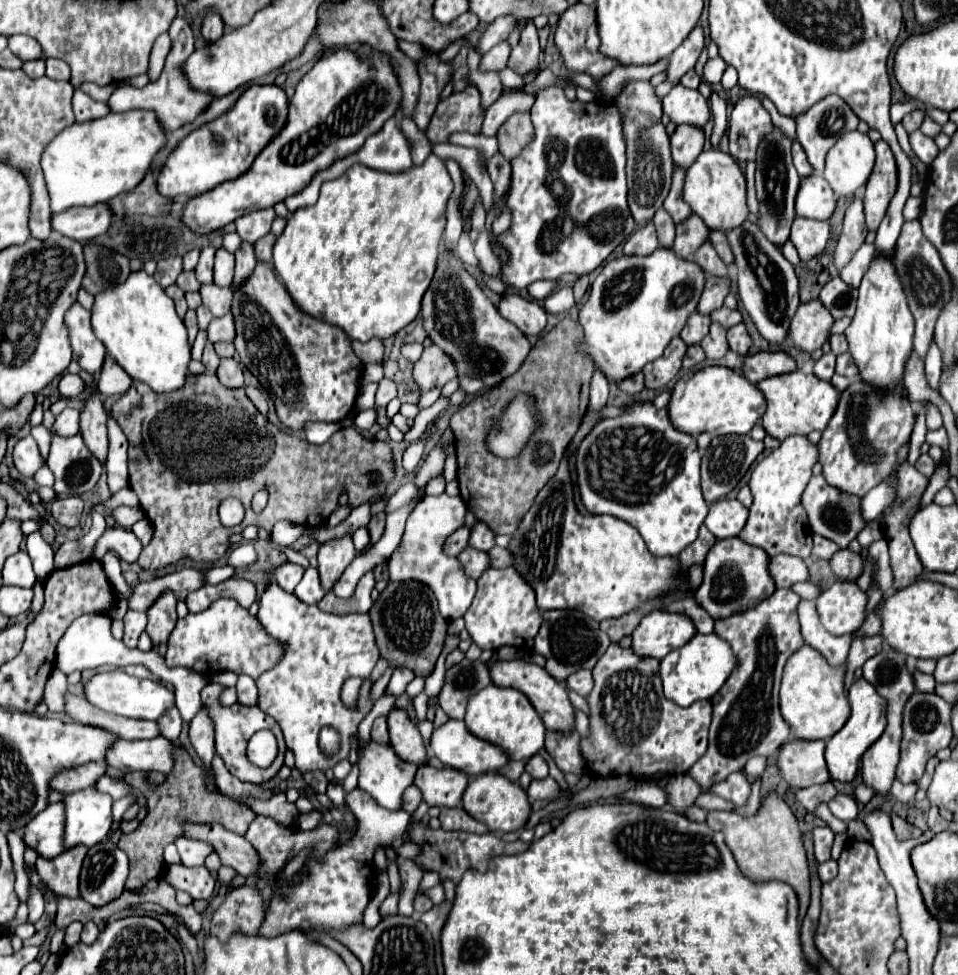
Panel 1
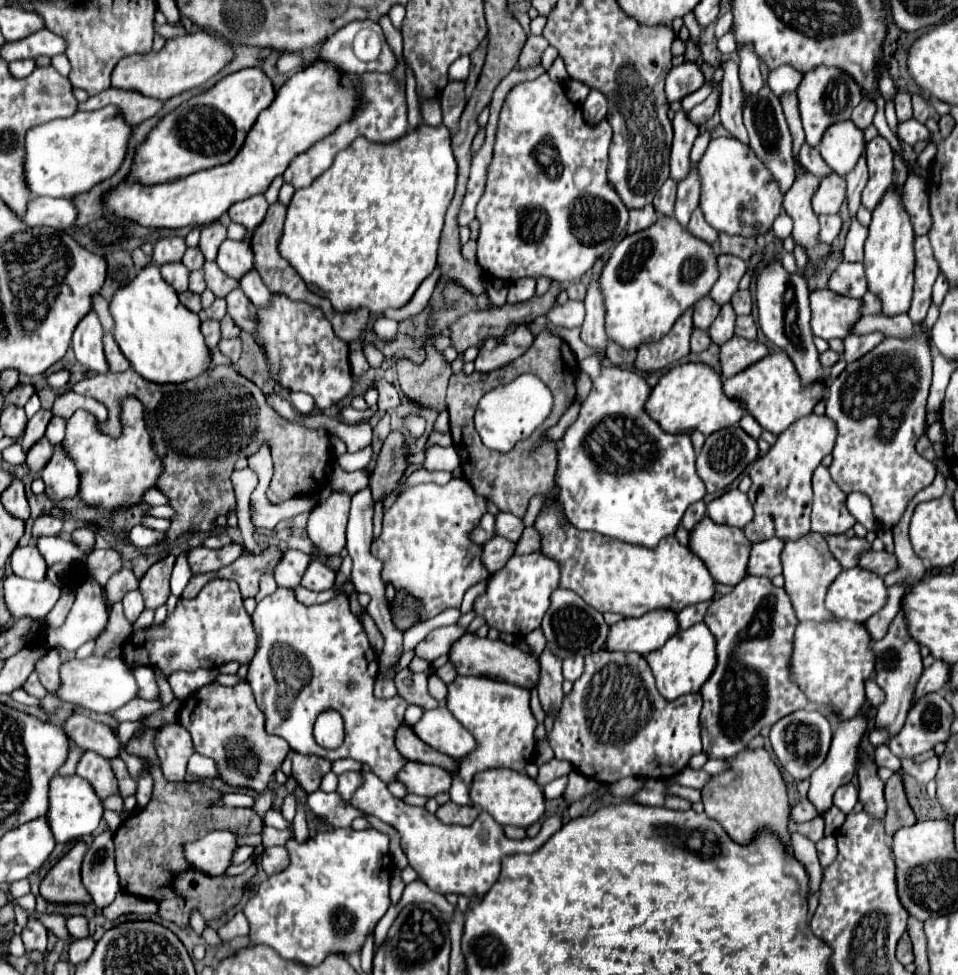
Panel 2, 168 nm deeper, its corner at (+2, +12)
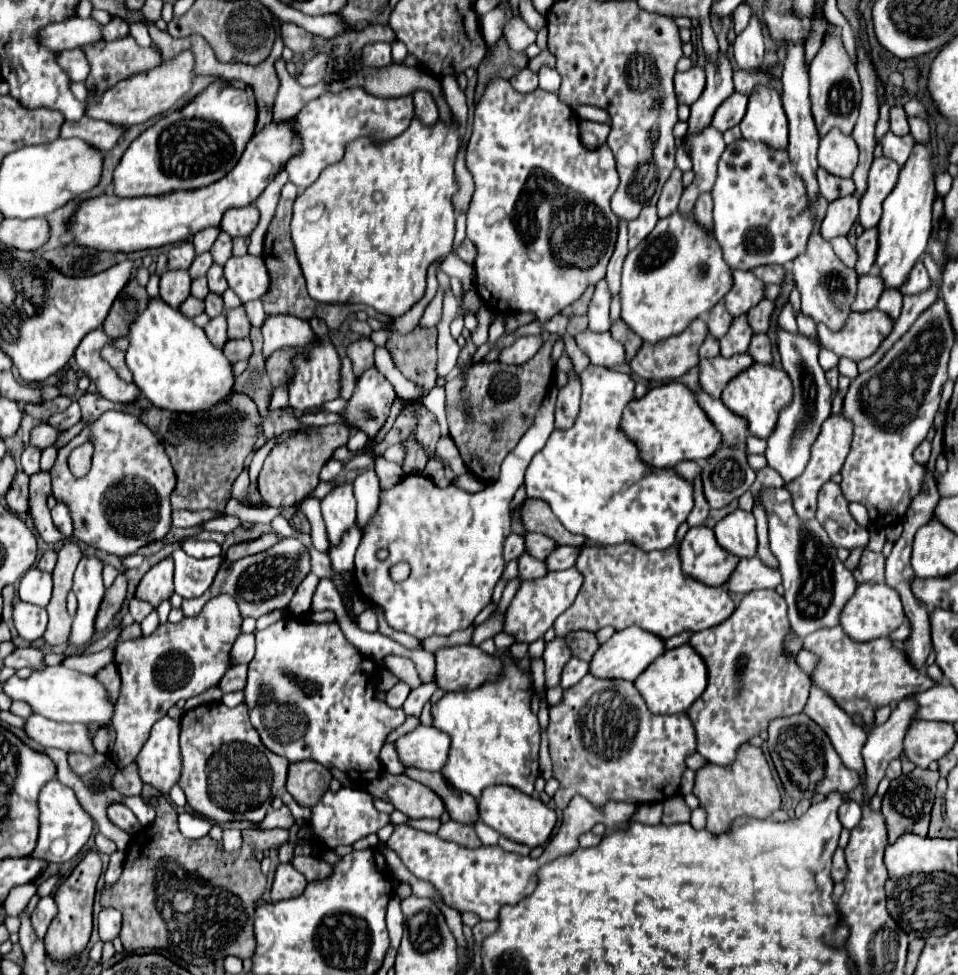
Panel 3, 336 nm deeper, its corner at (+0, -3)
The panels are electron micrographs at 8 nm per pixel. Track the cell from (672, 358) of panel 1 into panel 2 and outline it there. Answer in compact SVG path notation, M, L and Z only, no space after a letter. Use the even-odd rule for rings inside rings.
M692 307L678 317L674 323L674 329L662 341L654 341L654 345L642 345L638 347L638 357L634 361L634 367L642 373L660 371L678 359L686 357L690 353L690 335L692 335Z

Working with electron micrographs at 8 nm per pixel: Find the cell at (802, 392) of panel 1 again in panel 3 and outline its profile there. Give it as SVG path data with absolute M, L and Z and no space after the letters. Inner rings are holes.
M754 364L752 368L748 368L746 372L742 372L736 380L732 380L724 392L722 392L722 402L726 404L726 408L744 418L748 422L748 432L768 440L768 436L774 432L776 424L778 424L778 416L782 412L782 408L786 408L792 402L794 396L794 388L792 388L792 380L788 378L788 374L782 368L774 368L770 364Z

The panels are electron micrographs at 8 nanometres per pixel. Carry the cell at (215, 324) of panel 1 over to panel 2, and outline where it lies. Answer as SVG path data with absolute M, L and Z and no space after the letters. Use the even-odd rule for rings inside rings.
M238 287L232 293L226 295L228 301L228 315L236 321L236 325L242 331L248 331L250 335L256 333L258 327L258 319L256 319L256 307L252 305L252 301L244 295L244 291Z

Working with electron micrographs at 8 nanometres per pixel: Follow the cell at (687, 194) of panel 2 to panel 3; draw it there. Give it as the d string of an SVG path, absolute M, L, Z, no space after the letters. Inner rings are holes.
M708 126L700 136L688 138L686 148L692 156L694 162L694 182L684 188L684 194L680 198L680 216L682 218L692 218L694 214L694 204L700 194L706 194L712 190L714 180L716 180L716 164L720 154L724 152L726 144L722 140L722 132L716 128Z

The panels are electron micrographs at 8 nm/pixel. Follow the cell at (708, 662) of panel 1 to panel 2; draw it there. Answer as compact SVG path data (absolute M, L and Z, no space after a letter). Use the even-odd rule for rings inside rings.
M696 623L690 629L672 635L664 647L648 653L646 661L654 673L660 695L668 701L674 701L680 695L698 693L700 687L706 683L716 667L716 641L714 637L710 637L710 629L706 625Z

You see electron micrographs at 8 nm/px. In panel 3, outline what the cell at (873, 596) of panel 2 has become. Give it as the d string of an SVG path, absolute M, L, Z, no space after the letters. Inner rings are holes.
M868 582L856 588L854 596L844 604L840 614L840 624L844 632L856 642L868 642L880 636L888 636L892 630L900 626L902 620L904 620L904 610L898 592L886 584L868 584Z

